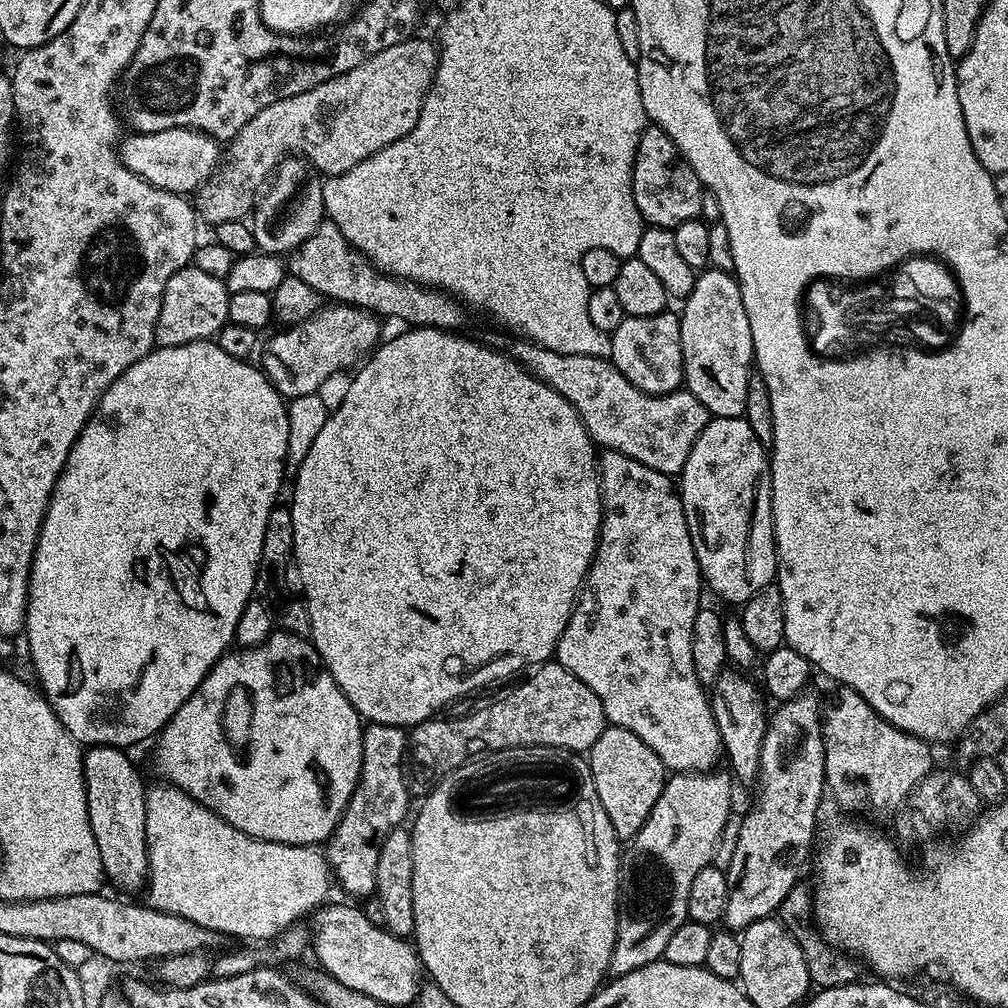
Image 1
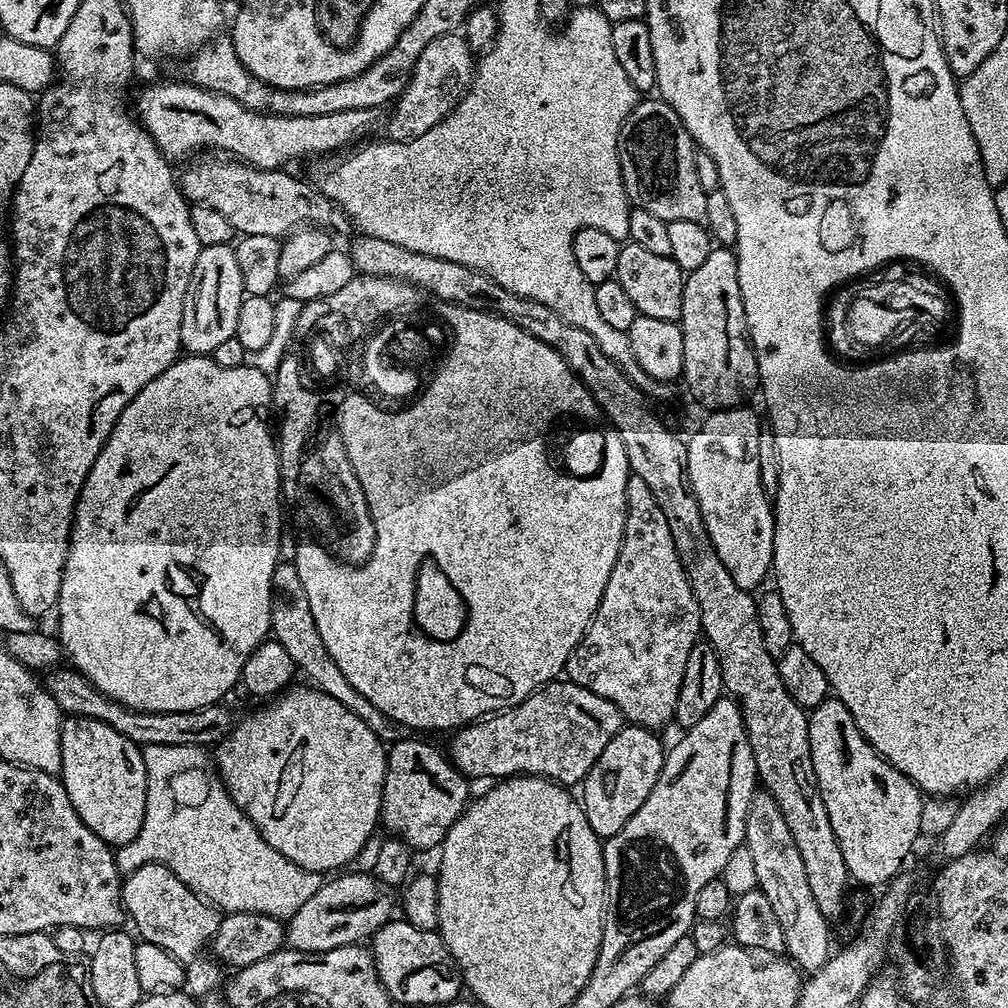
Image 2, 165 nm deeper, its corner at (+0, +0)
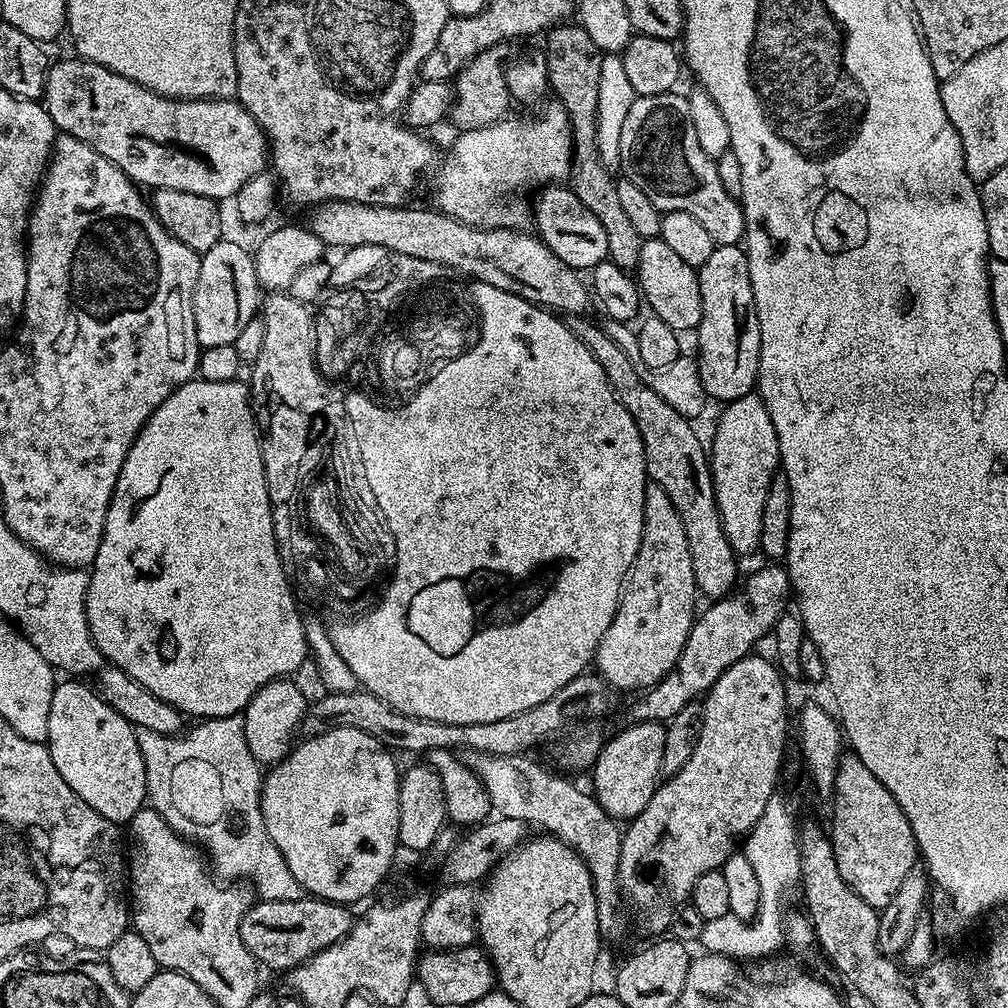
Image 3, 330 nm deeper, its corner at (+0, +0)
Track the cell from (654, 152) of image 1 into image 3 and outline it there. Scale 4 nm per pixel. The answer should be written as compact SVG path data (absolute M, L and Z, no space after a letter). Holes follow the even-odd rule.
M673 90L666 94L654 94L653 96L637 96L630 106L630 114L626 114L626 123L622 126L622 138L620 139L620 168L623 179L634 182L654 206L663 214L682 210L693 218L702 222L702 227L714 238L716 245L740 244L744 238L744 210L740 207L739 199L726 194L726 186L722 186L722 178L718 178L716 161L711 160L698 143L694 131L694 122L690 122L690 106L687 95Z

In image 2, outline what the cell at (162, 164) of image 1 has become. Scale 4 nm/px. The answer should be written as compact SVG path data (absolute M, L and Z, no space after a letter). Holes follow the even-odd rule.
M216 154L205 156L208 156L205 160L193 159L193 164L184 173L179 173L180 191L192 204L205 204L218 210L218 214L230 221L233 233L241 237L270 235L283 238L304 225L333 230L346 224L344 213L333 200L326 198L319 187L312 185L311 188L306 181L291 176L288 170L256 168Z

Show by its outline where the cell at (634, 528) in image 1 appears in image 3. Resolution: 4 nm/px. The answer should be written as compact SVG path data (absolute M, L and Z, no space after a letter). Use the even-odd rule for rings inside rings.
M650 482L646 486L644 499L644 529L640 549L624 582L624 591L618 610L614 614L614 622L610 622L610 630L606 630L596 651L594 668L600 679L616 690L647 690L660 683L660 679L678 662L686 646L686 638L690 638L692 623L698 615L696 600L698 601L698 589L682 518L678 518L678 510L674 510L674 502L670 502L666 490Z

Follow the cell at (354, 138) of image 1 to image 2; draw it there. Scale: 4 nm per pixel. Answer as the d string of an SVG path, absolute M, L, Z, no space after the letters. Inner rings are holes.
M459 31L442 34L442 38L434 38L434 42L430 42L430 46L426 46L426 50L422 50L422 54L418 54L416 69L412 72L406 90L402 90L402 94L391 105L390 111L392 113L388 116L387 139L413 140L422 134L426 134L426 130L438 126L438 122L442 122L442 118L450 115L454 106L464 97L464 93L468 91L472 84L473 75L474 51Z

